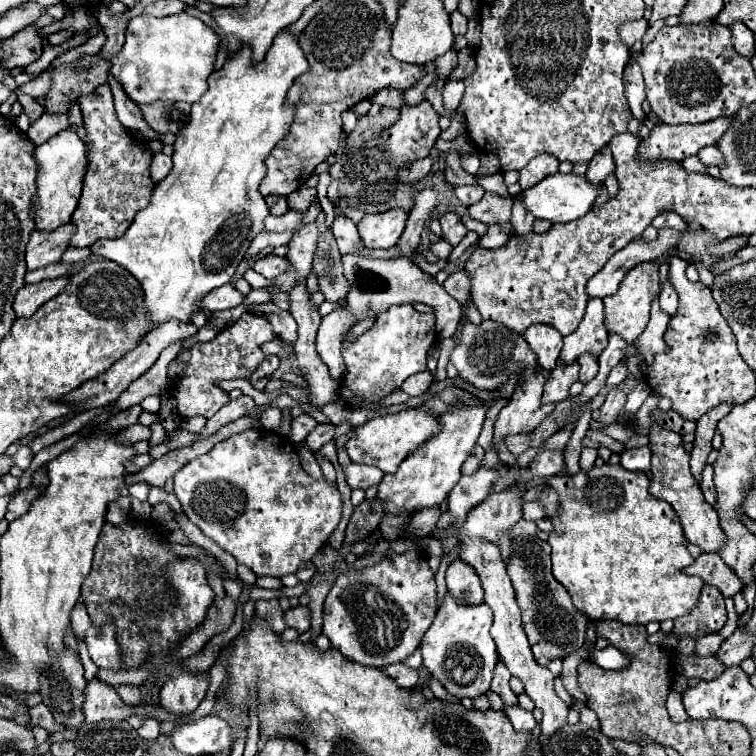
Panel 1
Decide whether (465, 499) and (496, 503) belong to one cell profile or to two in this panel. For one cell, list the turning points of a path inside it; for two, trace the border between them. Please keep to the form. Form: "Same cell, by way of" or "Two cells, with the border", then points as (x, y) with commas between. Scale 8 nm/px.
Two cells, with the border (453, 530), (458, 530), (462, 527), (466, 523), (466, 517), (470, 511), (474, 507), (478, 507), (484, 499), (487, 499), (490, 493)

